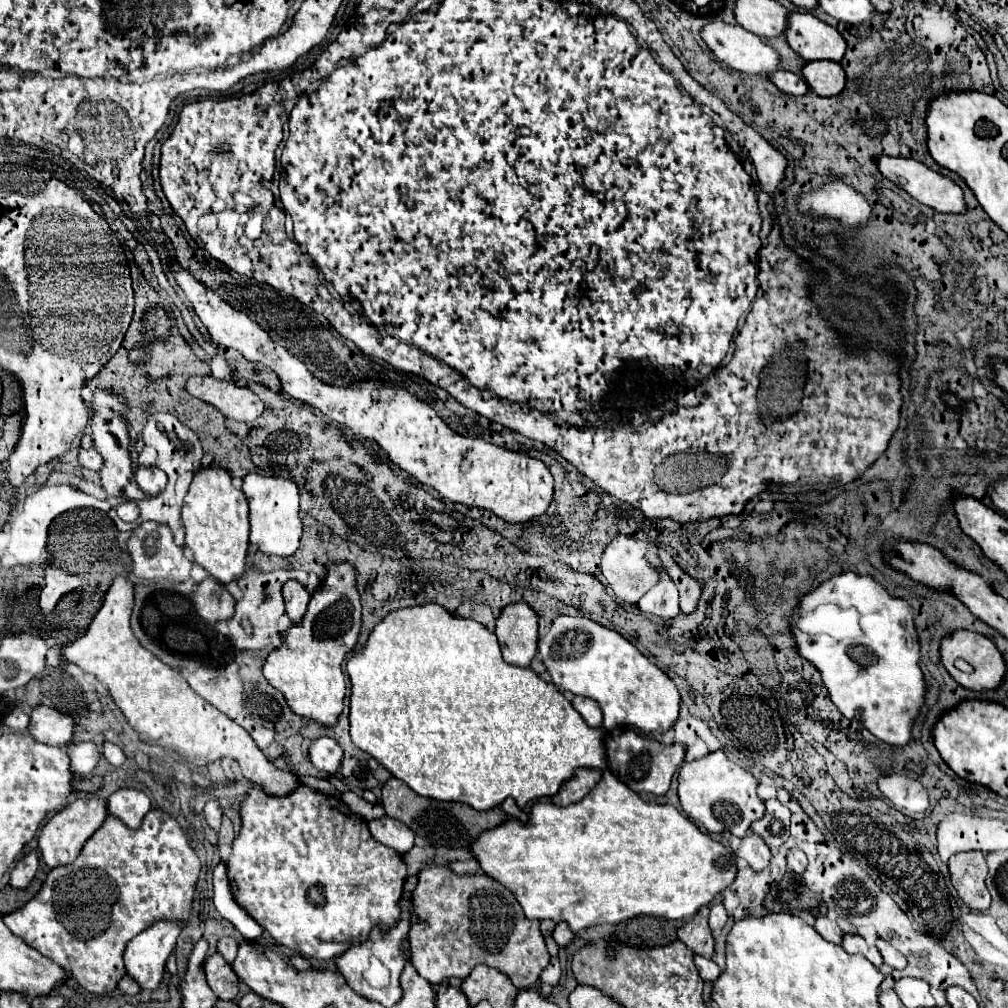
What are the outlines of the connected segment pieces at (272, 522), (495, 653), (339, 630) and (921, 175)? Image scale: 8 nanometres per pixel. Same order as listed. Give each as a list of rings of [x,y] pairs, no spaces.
[[[249,473],[243,477],[243,493],[249,501],[249,523],[251,523],[251,543],[257,545],[261,553],[267,555],[293,555],[299,547],[303,523],[299,519],[299,489],[283,477],[265,477]]]
[[[417,605],[391,611],[381,623],[373,627],[369,639],[361,651],[349,659],[349,677],[351,677],[351,739],[353,743],[375,757],[385,769],[389,769],[397,779],[405,781],[417,795],[425,795],[439,801],[459,801],[467,803],[473,809],[491,809],[503,803],[505,797],[513,797],[515,803],[523,809],[529,801],[541,797],[553,797],[561,783],[573,775],[575,767],[601,767],[605,769],[605,749],[603,749],[603,731],[589,729],[583,717],[573,709],[571,701],[553,685],[545,683],[531,669],[521,669],[507,665],[501,657],[499,643],[495,633],[487,631],[481,623],[471,619],[461,619],[447,613],[441,605]]]
[[[349,563],[331,565],[319,591],[311,597],[303,619],[281,635],[281,645],[269,653],[263,665],[265,679],[285,695],[295,715],[329,727],[337,723],[345,697],[341,663],[357,643],[359,627],[361,599],[355,589],[355,571]]]
[[[883,155],[883,157],[877,159],[877,165],[879,165],[879,171],[887,179],[891,179],[895,185],[899,185],[901,189],[905,189],[919,203],[929,205],[929,207],[933,207],[939,213],[955,213],[955,215],[957,213],[959,215],[967,213],[967,205],[965,205],[961,187],[953,179],[949,179],[949,177],[945,177],[945,175],[929,169],[925,163],[915,161],[915,159],[907,159],[907,157],[885,157]]]

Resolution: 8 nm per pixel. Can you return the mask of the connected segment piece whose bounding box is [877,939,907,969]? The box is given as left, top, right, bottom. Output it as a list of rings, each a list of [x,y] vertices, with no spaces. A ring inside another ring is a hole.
[[[877,939],[877,949],[879,949],[879,953],[883,955],[883,961],[885,961],[887,965],[891,965],[893,969],[903,969],[903,967],[907,965],[905,957],[903,957],[897,949],[893,949],[887,941]]]

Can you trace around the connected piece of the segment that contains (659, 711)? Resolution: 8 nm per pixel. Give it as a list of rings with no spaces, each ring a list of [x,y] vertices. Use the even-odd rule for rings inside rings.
[[[557,617],[539,639],[539,653],[553,683],[561,691],[595,699],[603,711],[603,727],[635,727],[643,733],[665,733],[679,717],[679,691],[657,665],[641,655],[619,633],[585,617]],[[559,651],[583,651],[577,657],[559,657]]]

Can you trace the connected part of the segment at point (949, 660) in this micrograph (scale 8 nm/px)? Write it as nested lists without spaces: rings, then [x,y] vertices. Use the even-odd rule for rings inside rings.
[[[955,631],[953,635],[945,637],[943,643],[941,643],[941,661],[945,665],[945,669],[951,673],[951,677],[963,685],[965,689],[971,689],[971,691],[991,691],[991,689],[997,689],[1005,675],[1007,675],[1007,663],[1001,655],[1001,651],[995,647],[995,643],[979,633],[973,633],[973,631]],[[957,659],[965,659],[967,663],[971,663],[975,667],[975,673],[963,673],[955,667],[955,661]]]

